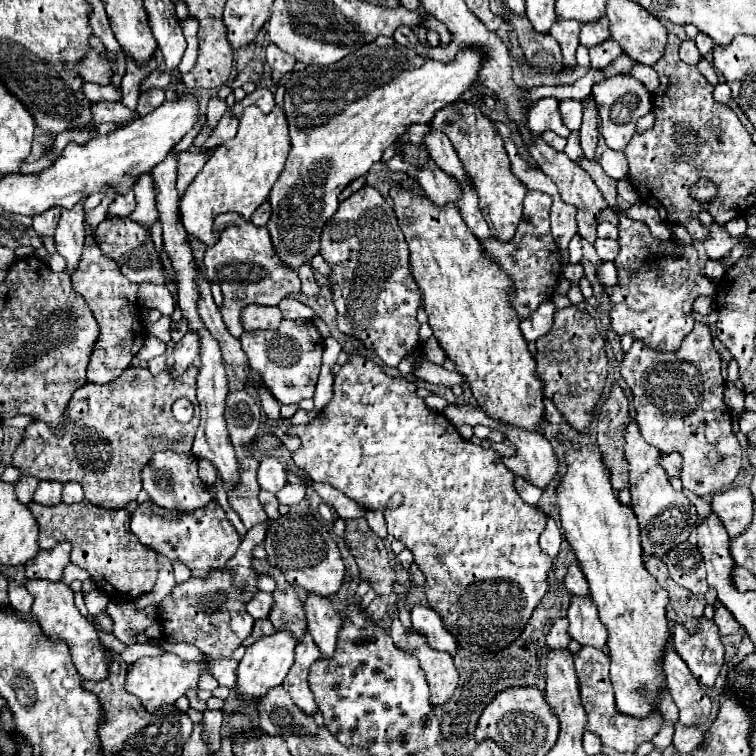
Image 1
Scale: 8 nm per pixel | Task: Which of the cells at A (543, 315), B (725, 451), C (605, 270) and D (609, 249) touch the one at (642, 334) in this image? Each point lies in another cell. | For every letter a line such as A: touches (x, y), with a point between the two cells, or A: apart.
A: apart
B: touches (663, 350)
C: touches (616, 275)
D: touches (618, 249)

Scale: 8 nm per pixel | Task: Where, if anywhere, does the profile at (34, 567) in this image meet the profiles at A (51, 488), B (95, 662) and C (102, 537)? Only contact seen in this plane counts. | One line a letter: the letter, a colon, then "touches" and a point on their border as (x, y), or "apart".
A: apart
B: touches (44, 579)
C: touches (61, 542)

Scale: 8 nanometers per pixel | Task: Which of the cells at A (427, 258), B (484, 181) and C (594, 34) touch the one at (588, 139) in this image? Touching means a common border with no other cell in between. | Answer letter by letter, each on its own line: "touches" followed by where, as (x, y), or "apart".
A: apart
B: apart
C: apart

